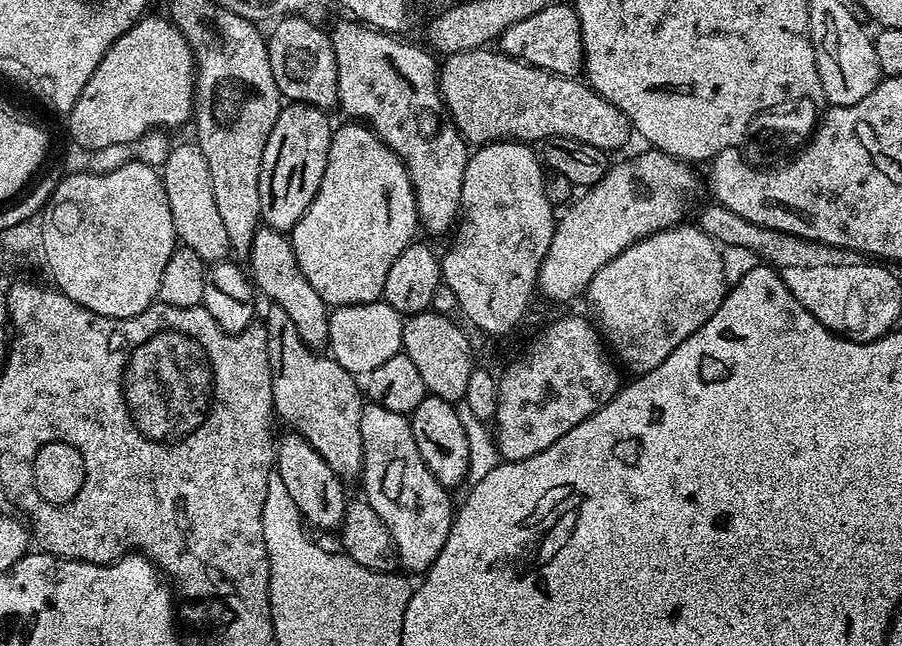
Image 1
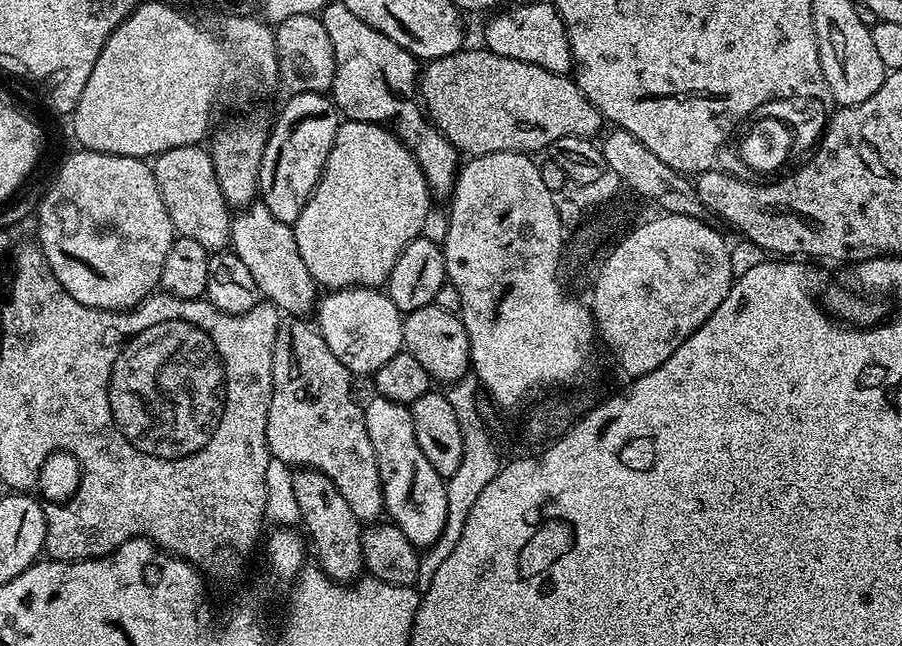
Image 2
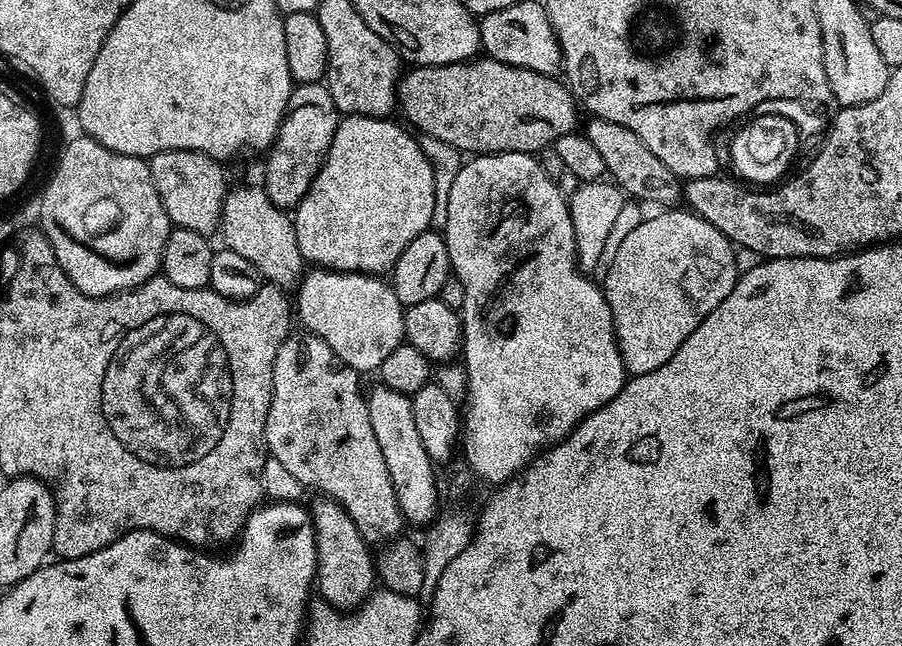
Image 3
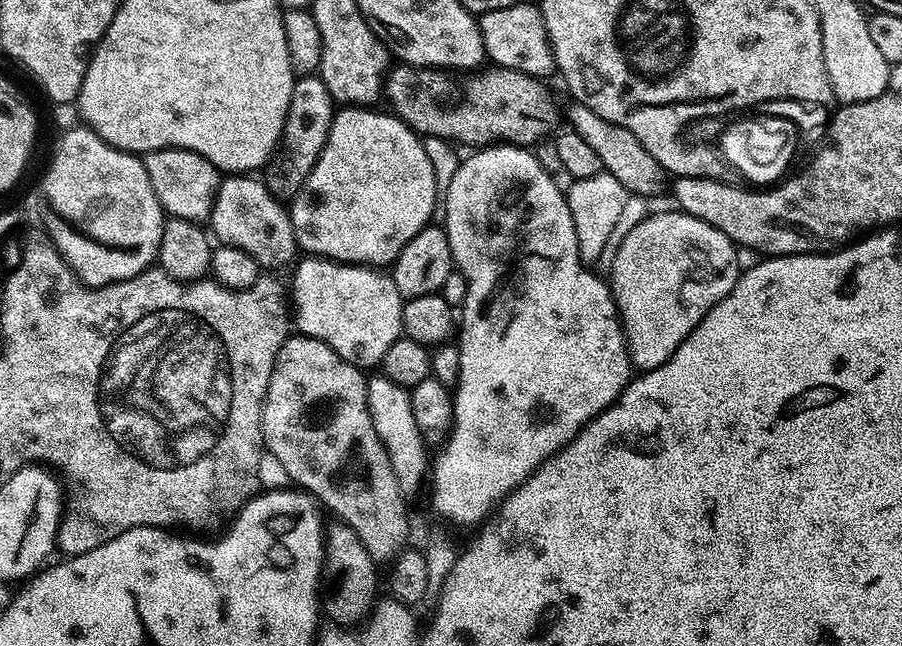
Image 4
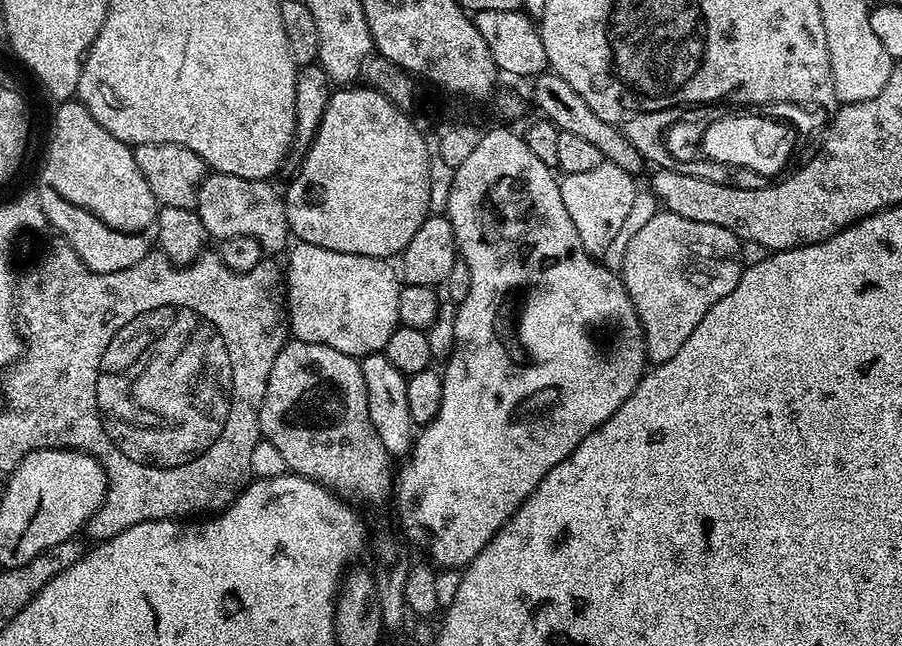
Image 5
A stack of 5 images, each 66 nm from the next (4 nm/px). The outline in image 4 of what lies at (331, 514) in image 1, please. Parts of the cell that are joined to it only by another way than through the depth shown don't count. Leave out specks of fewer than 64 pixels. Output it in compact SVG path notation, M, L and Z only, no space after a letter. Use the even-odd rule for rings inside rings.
M338 526L332 533L329 533L326 546L326 572L336 585L332 588L332 593L326 596L326 612L332 615L333 625L350 626L346 624L356 624L359 620L367 621L372 616L378 603L376 596L376 572L378 566L366 554L366 546L347 526Z

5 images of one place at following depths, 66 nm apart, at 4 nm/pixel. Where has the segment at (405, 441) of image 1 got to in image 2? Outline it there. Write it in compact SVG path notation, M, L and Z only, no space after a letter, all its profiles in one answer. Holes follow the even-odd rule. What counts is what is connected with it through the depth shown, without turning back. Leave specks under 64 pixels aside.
M373 395L373 400L369 404L363 405L364 421L366 422L366 434L370 434L370 446L374 446L374 458L378 462L378 470L380 471L380 485L382 486L382 494L384 495L384 511L387 519L391 523L398 526L398 530L402 530L402 534L406 536L417 550L427 550L437 538L442 534L442 526L446 526L446 490L448 485L445 477L438 474L438 470L434 470L434 466L430 466L430 462L426 462L426 454L422 454L421 448L418 447L418 438L414 438L414 418L412 417L412 409L409 405L399 404L398 402L390 402L385 396Z

